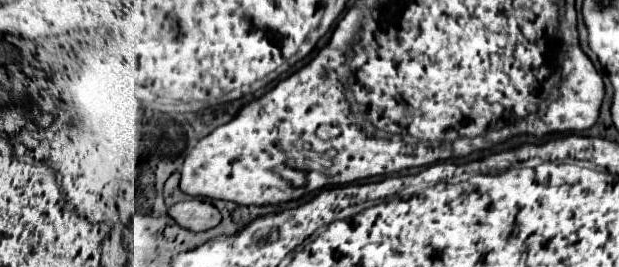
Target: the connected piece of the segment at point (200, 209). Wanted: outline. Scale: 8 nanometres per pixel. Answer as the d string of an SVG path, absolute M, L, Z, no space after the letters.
M187 199L187 201L173 203L167 209L167 213L181 227L191 229L191 231L205 231L205 229L219 225L219 221L221 221L221 213L207 199Z

